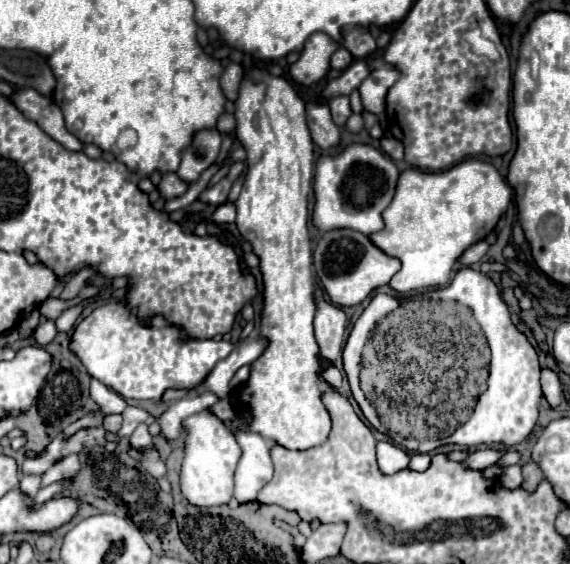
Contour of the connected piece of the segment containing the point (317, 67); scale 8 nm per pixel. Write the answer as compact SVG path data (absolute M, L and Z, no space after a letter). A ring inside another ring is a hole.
M314 34L308 38L299 59L289 67L289 74L294 82L309 86L326 78L330 70L330 56L340 44L328 38L326 34Z

